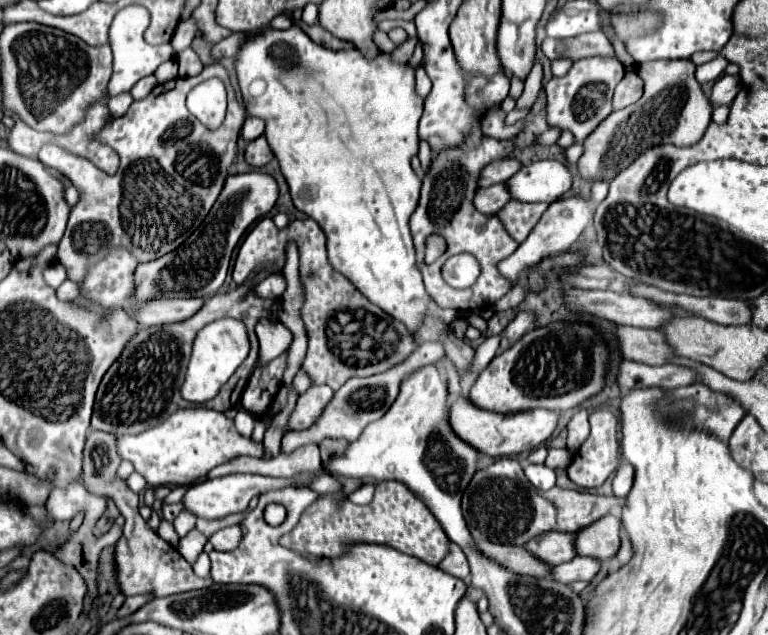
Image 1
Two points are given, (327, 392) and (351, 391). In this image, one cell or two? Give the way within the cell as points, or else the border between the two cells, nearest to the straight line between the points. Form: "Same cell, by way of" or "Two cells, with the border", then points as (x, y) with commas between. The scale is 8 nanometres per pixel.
Two cells, with the border (310, 428), (314, 427), (314, 424), (317, 424), (318, 420), (321, 419), (322, 412), (325, 412), (329, 403), (333, 400), (334, 392)

